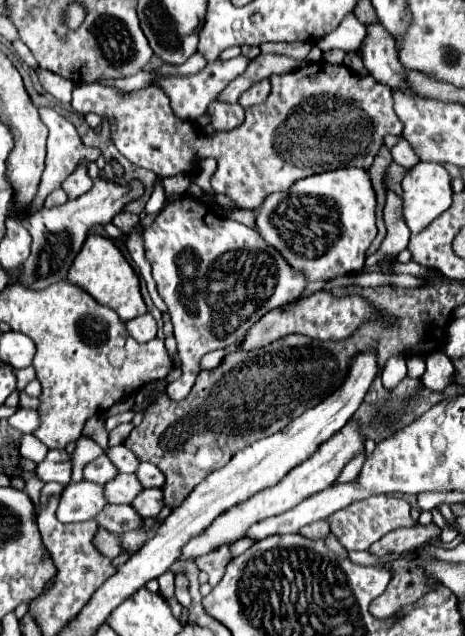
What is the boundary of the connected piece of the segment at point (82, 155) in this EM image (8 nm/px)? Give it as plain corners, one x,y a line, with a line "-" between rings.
38,108
38,114
40,114
42,122
48,126
50,134
48,134
48,150
46,150
46,168
44,168
44,172
42,172
42,180
40,180
40,184
38,184
38,192
36,192
34,200
32,200
32,202
26,206
26,210
24,210
26,218
44,206
46,196
48,196
52,190
60,188
62,182
80,166
80,162
90,164
90,162
94,162
94,160
100,156
100,150
98,150
98,148
88,148
88,146
84,146
84,142
82,142
82,138
78,136
74,124
68,122
64,116
60,116
56,110
52,110
52,108

